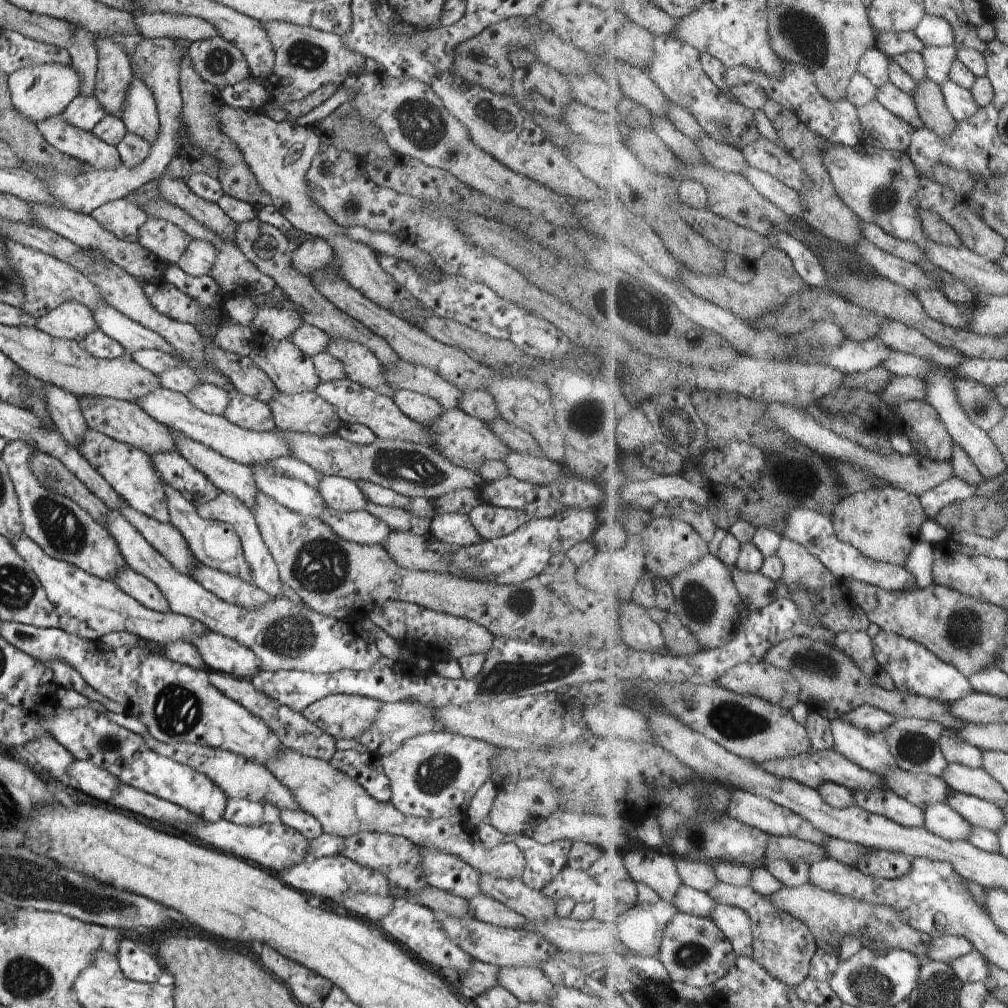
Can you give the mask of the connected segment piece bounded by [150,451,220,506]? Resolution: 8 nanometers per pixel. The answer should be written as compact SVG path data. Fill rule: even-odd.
M178 452L159 453L150 458L162 481L170 484L194 505L205 504L219 496L220 490Z

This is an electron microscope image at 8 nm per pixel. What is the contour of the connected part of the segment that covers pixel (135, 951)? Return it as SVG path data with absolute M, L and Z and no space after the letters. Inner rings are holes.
M124 939L120 942L118 958L120 971L126 979L140 982L152 983L159 980L160 974L165 972L158 964L156 957L145 952L142 944Z

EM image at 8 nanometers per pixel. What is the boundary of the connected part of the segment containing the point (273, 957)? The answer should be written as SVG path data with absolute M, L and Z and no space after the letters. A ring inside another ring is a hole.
M264 946L260 960L262 960L264 968L270 970L272 974L276 974L292 990L294 998L304 1006L312 1006L318 1000L323 1002L324 997L331 992L334 986L332 982L312 973L312 970L280 956L276 950L272 950L268 946Z

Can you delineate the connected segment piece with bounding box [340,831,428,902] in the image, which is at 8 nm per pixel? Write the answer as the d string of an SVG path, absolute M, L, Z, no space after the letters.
M363 831L343 838L344 849L340 854L349 860L379 871L389 880L389 887L392 888L394 898L406 898L410 890L412 898L419 902L420 892L428 886L421 872L421 855L418 846L409 842L404 837L390 835L389 833L380 833L377 831Z

